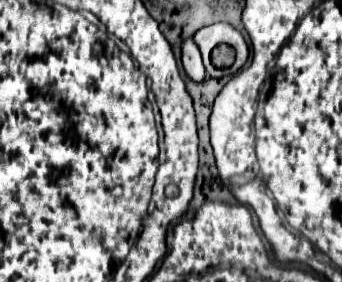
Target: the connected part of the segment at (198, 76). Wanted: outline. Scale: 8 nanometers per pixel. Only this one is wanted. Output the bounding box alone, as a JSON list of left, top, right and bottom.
[182,39,206,83]

